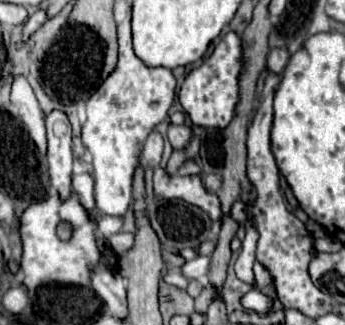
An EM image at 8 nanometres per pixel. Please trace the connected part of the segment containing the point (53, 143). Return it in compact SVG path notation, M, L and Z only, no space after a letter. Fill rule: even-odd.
M59 110L45 116L47 124L47 158L49 158L49 174L51 184L59 192L61 200L69 200L73 194L71 188L71 168L73 168L73 154L71 154L71 124L67 116Z

